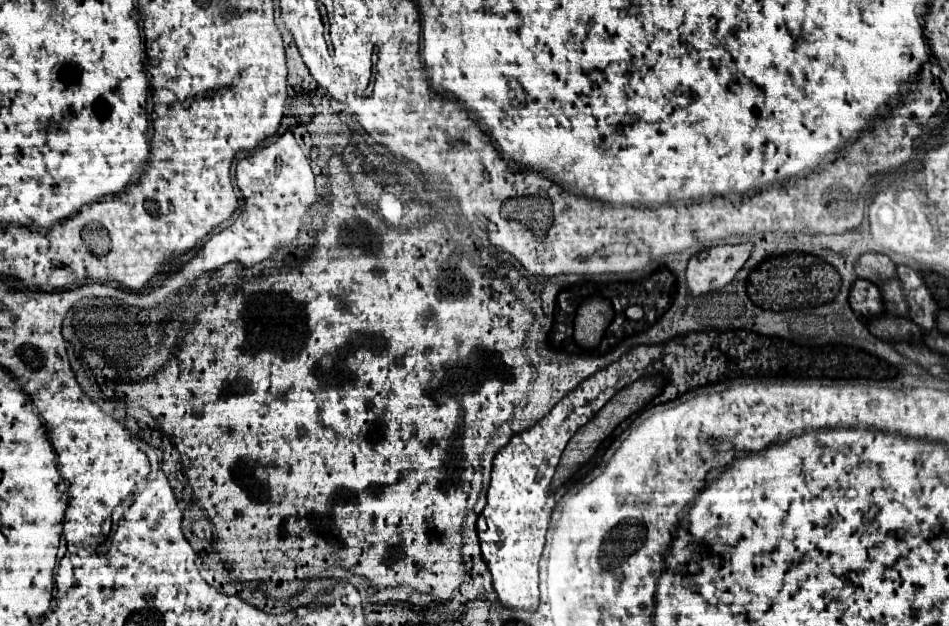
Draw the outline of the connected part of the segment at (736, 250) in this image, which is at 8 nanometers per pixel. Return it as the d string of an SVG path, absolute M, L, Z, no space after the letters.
M752 242L716 246L696 252L686 270L688 290L692 296L706 294L718 286L726 286L734 280L736 272L744 266L752 252Z

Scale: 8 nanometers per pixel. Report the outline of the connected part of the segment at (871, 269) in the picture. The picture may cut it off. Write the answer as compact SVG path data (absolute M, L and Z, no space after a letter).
M864 252L856 260L856 274L864 280L870 280L874 284L880 284L884 280L890 280L896 276L896 266L892 260L878 252Z

